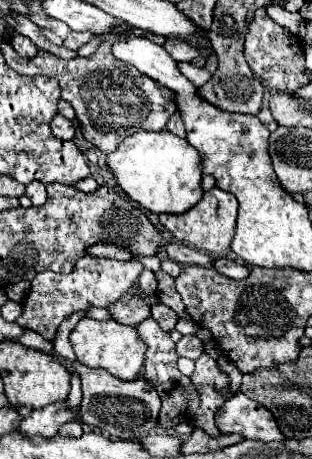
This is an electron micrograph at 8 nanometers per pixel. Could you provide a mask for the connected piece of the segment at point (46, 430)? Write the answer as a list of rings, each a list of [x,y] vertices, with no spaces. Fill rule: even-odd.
[[[48,405],[44,409],[34,409],[26,419],[22,419],[16,431],[26,437],[34,437],[34,435],[52,437],[52,435],[58,435],[58,429],[66,421],[74,419],[76,415],[78,413],[70,413],[66,405]]]

